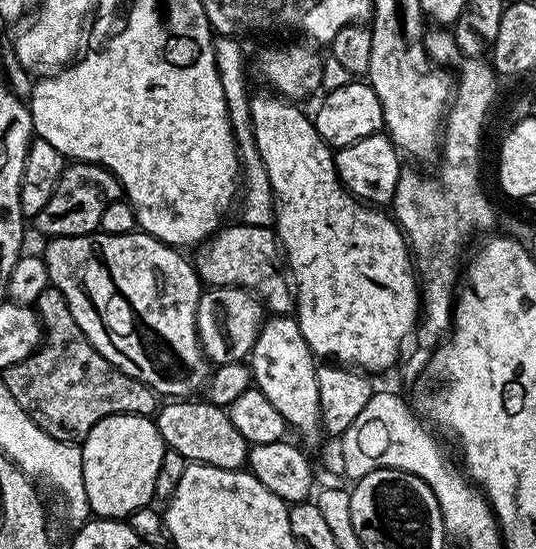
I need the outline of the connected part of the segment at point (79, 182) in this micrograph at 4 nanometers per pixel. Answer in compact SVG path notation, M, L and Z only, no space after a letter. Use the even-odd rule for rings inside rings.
M72 161L64 165L61 180L57 180L57 188L53 188L53 196L49 196L49 204L33 220L41 233L48 239L68 238L93 234L99 230L101 212L109 208L109 204L120 201L121 187L118 180L104 166L92 162Z

